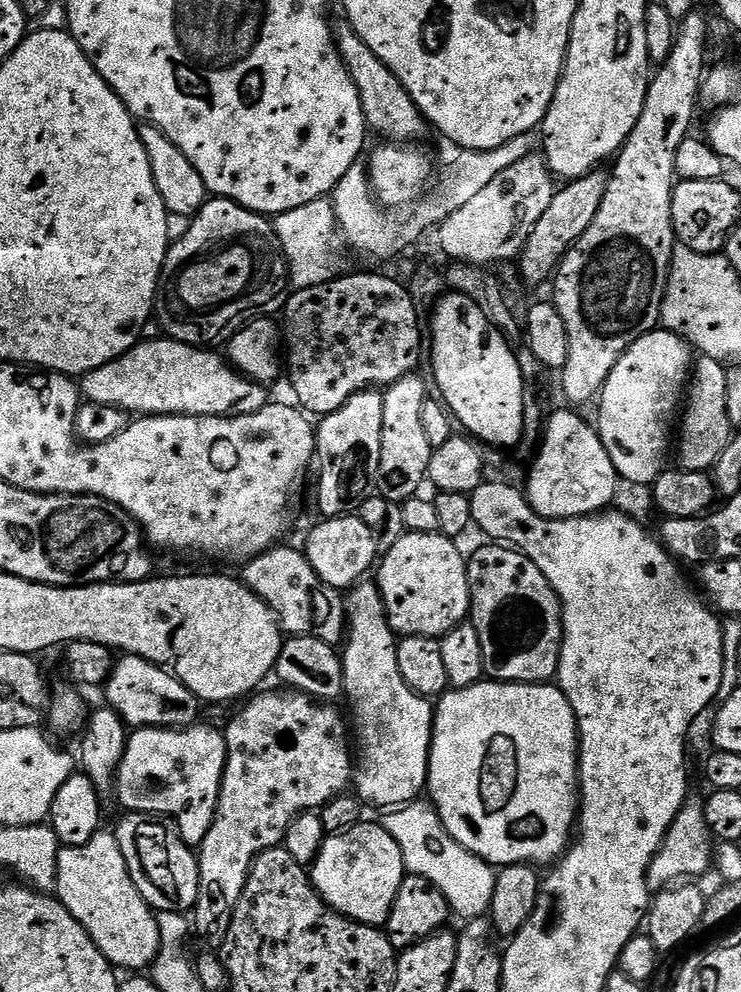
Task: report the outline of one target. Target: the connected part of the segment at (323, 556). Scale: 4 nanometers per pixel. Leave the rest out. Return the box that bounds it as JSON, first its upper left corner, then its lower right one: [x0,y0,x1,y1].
[306,514,378,590]

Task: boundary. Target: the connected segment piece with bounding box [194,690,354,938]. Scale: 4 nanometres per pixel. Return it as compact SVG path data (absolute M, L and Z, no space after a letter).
M261 691L253 695L247 701L249 704L226 727L228 761L224 767L216 817L206 838L198 845L200 897L194 909L194 928L199 935L201 932L204 936L217 938L227 936L232 912L242 898L242 890L257 858L266 850L283 845L289 826L298 816L320 810L337 796L345 795L354 780L354 748L343 714L331 703L314 700L305 692L280 691L284 692Z

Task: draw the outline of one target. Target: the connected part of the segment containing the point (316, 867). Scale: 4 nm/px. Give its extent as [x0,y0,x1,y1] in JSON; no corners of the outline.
[310,822,406,926]

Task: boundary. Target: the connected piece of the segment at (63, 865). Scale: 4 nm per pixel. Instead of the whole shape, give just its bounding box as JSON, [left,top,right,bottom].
[55,830,160,969]

